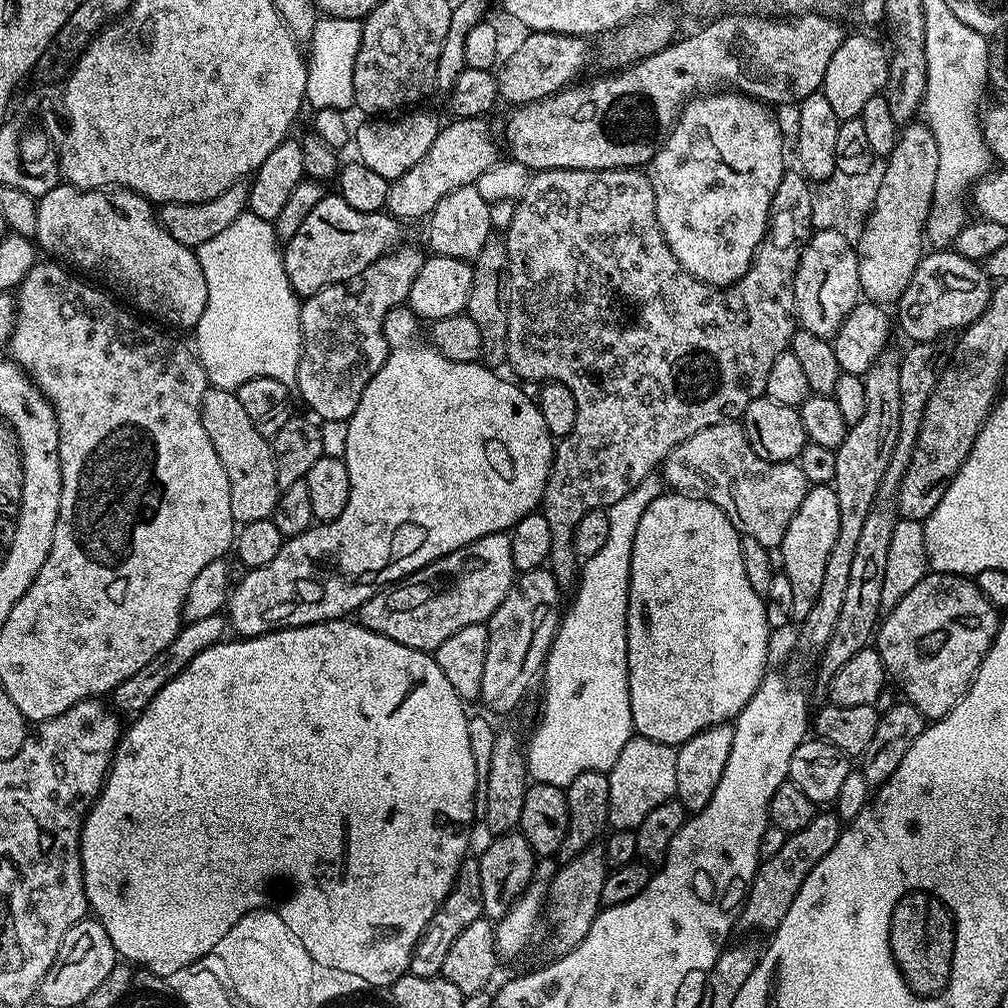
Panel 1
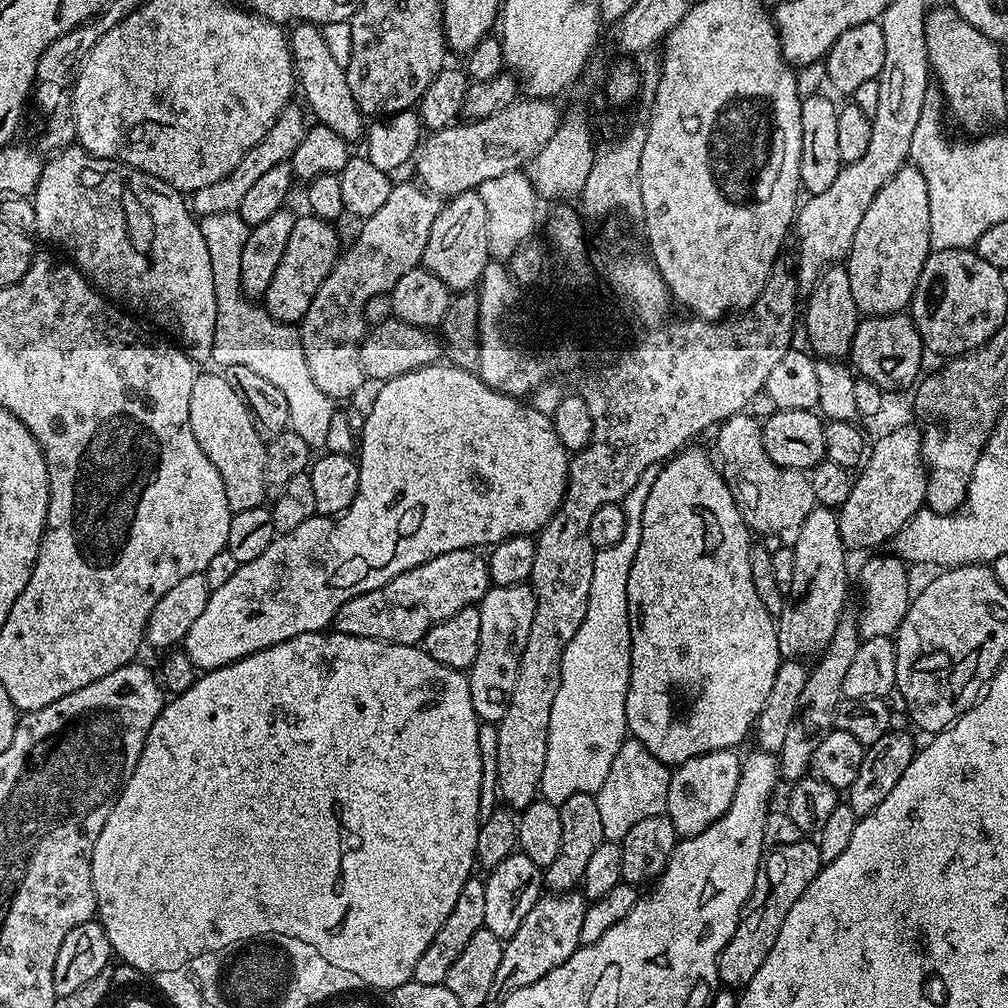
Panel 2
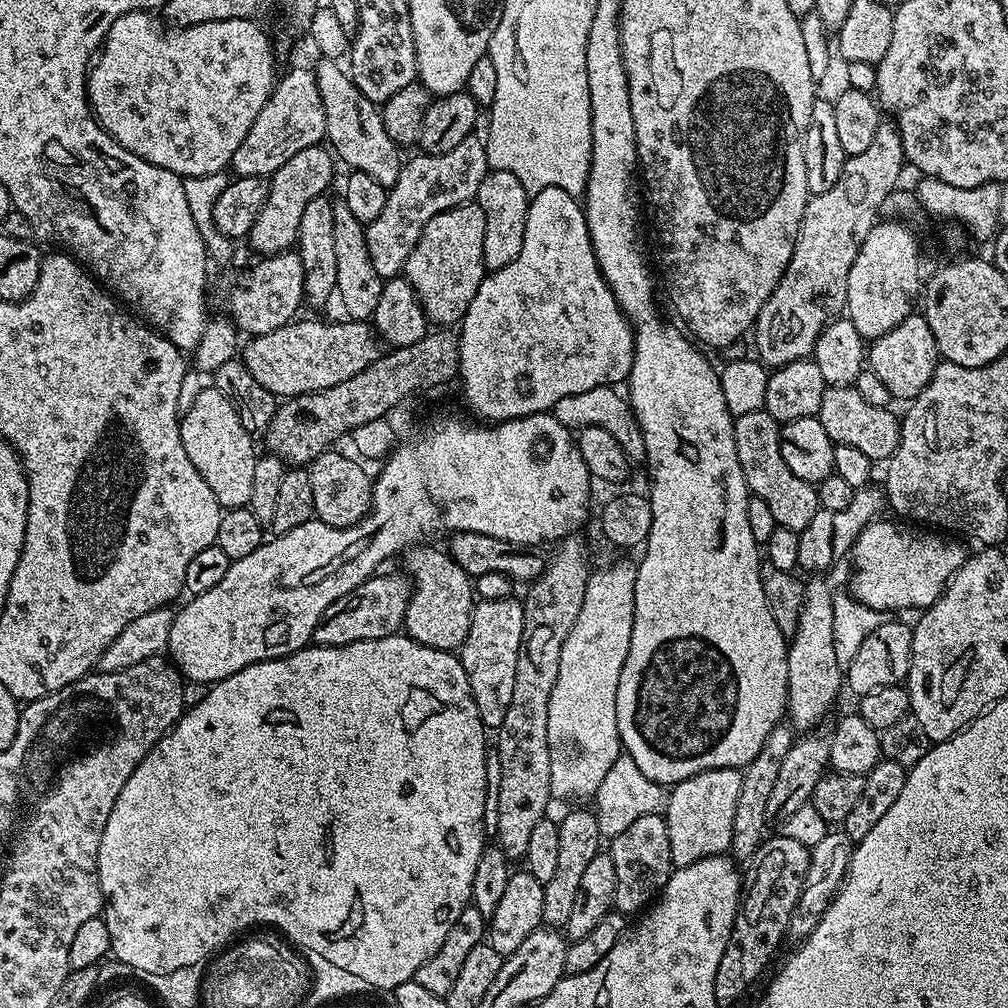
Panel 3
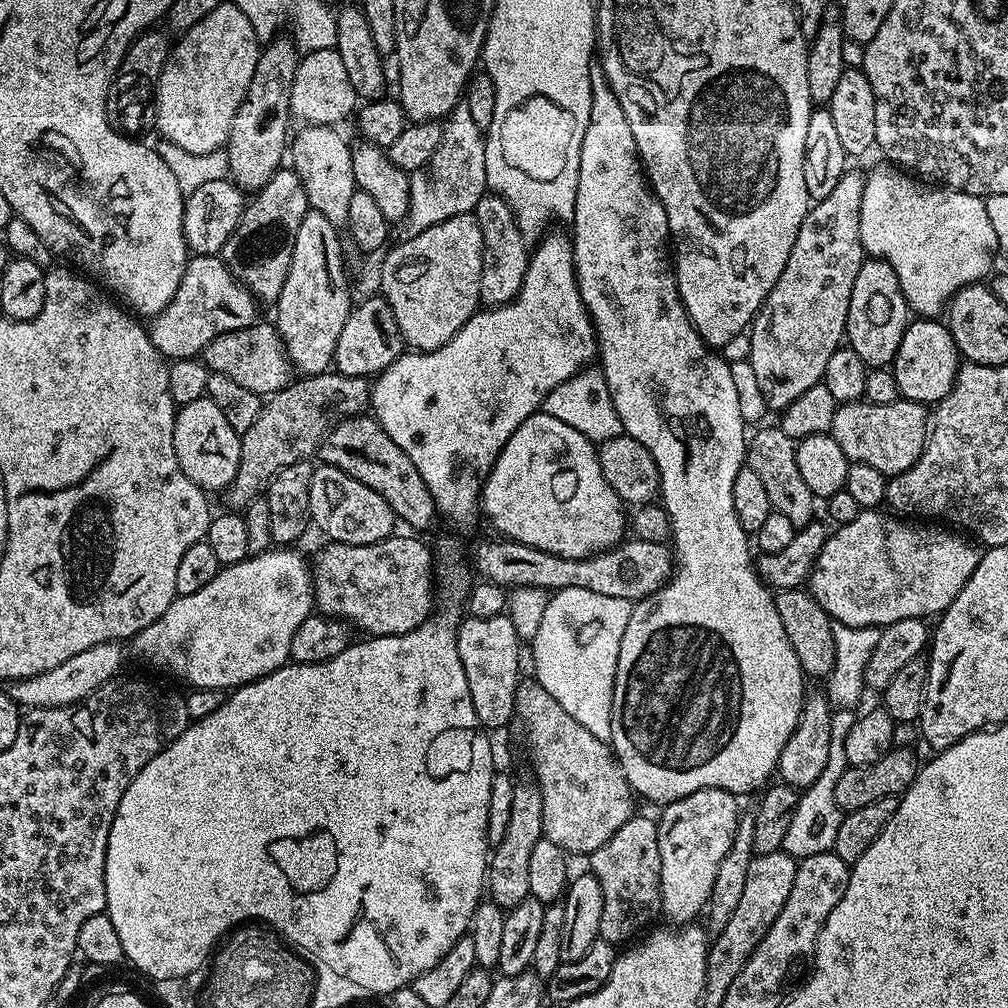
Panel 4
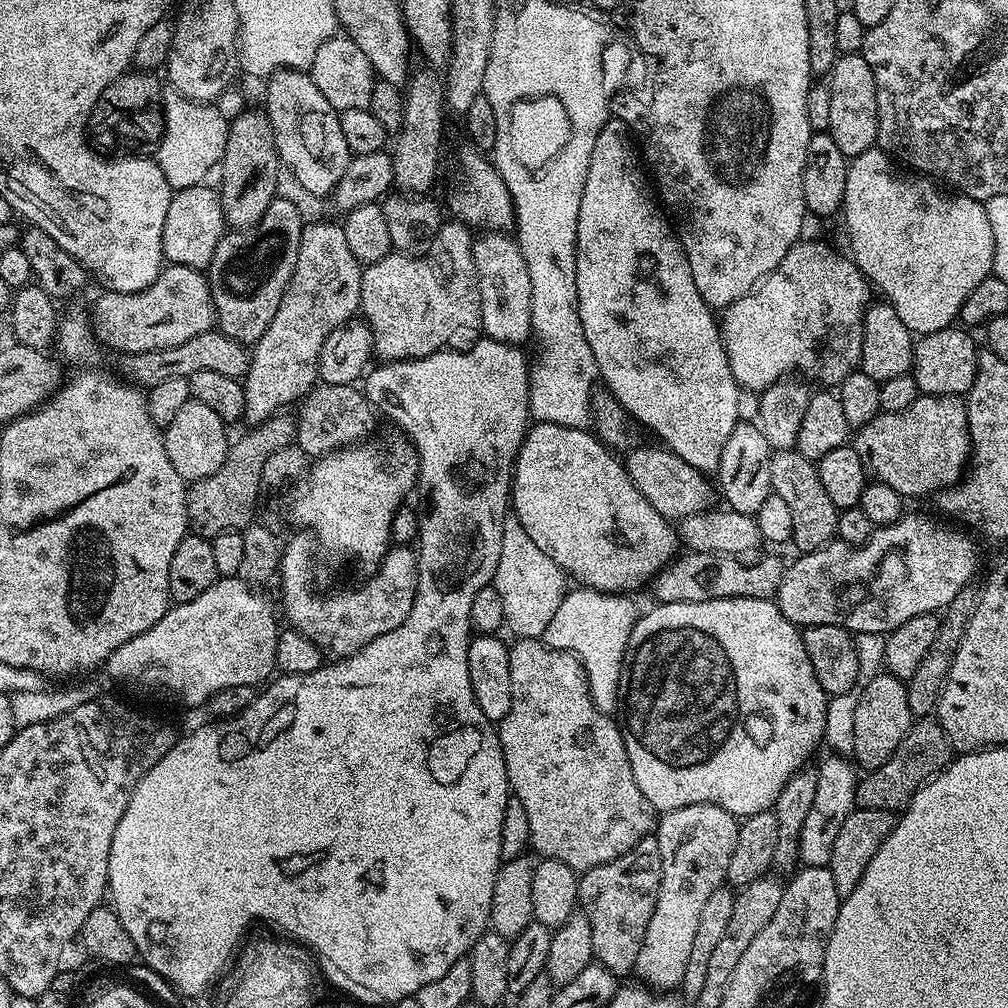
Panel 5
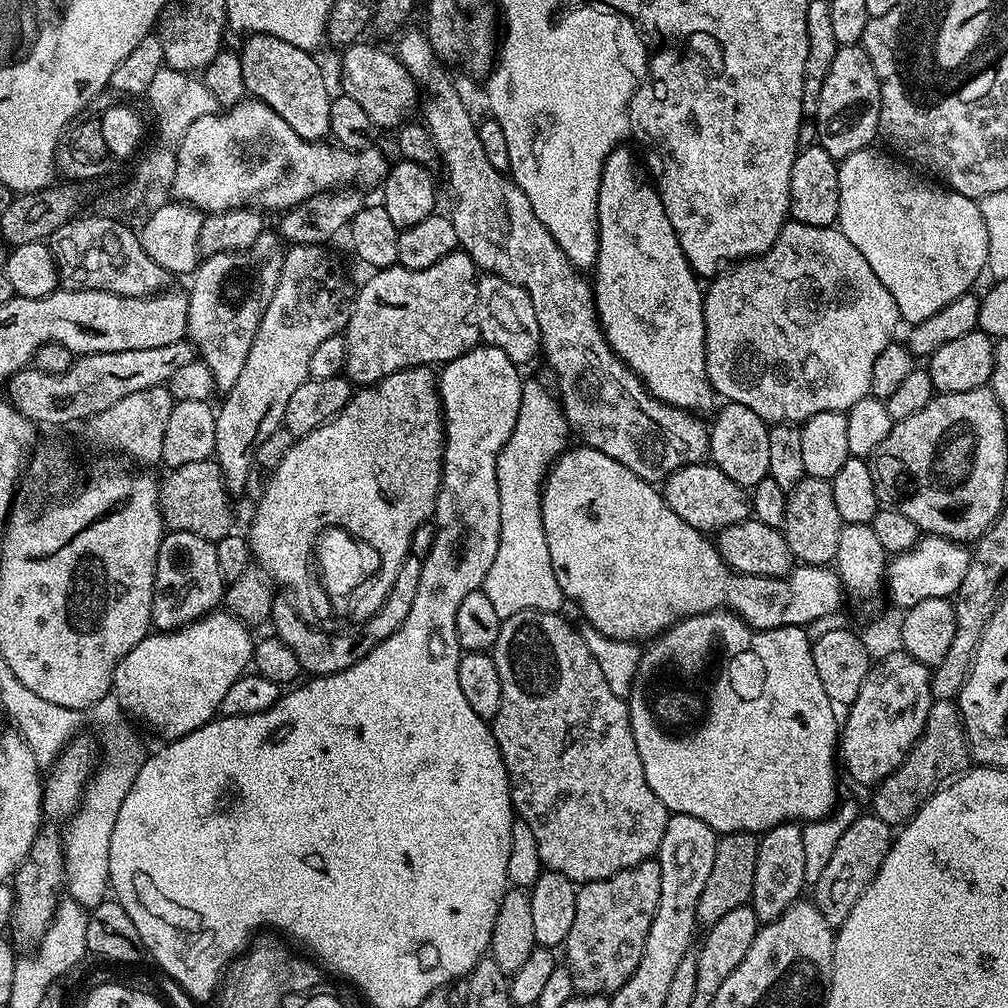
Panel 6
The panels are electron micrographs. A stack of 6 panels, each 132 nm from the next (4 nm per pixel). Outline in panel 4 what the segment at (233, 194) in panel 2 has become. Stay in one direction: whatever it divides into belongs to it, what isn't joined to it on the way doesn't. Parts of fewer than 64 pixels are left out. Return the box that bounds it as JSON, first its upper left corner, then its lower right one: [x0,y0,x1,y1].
[290,48,358,126]

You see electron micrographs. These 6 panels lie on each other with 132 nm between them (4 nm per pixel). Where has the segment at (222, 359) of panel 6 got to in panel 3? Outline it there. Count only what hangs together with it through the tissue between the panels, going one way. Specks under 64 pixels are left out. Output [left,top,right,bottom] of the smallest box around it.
[246,144,337,257]

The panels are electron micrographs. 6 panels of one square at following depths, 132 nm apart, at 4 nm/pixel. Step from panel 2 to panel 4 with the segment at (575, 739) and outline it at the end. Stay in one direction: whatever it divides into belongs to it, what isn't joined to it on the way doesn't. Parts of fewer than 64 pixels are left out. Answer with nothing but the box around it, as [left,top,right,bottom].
[530,586,633,742]

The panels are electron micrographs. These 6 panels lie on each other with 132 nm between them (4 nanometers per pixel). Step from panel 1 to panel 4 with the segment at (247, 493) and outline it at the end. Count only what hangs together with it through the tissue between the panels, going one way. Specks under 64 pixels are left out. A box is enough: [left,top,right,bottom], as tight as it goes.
[174,398,241,493]

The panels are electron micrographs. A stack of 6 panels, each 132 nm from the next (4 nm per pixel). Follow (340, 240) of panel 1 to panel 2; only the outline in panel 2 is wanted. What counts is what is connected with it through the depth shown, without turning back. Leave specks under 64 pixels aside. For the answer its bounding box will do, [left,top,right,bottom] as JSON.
[262,214,342,325]

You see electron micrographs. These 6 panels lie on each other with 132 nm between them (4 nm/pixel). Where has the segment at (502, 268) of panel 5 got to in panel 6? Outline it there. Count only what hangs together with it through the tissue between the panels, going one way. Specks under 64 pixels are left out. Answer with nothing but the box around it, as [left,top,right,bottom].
[474,275,541,366]

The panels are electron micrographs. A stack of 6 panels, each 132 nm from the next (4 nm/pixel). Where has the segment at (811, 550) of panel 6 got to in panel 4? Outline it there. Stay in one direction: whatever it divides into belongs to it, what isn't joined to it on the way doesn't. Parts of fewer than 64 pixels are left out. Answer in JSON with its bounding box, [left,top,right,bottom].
[746,426,818,530]

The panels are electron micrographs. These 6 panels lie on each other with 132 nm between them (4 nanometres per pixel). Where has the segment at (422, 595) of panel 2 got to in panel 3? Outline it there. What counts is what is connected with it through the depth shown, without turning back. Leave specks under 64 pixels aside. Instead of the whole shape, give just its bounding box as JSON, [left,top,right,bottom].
[312,575,412,648]

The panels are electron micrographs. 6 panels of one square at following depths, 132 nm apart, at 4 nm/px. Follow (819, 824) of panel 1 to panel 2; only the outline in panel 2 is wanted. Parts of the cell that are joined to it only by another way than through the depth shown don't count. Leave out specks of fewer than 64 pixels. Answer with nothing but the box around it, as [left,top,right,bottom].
[716,838,821,990]

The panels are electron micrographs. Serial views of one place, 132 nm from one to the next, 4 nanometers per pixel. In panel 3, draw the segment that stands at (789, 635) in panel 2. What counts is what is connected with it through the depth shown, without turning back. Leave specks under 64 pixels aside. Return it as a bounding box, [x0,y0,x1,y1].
[787,578,842,734]

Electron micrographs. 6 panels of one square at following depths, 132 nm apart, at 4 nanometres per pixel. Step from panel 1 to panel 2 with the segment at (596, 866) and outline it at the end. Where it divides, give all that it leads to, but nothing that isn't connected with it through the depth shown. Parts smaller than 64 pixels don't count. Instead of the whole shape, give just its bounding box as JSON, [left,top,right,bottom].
[493,890,589,998]

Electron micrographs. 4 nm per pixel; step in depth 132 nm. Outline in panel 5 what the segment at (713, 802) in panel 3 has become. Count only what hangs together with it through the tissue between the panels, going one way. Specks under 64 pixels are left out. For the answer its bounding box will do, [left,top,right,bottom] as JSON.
[634,804,739,990]

